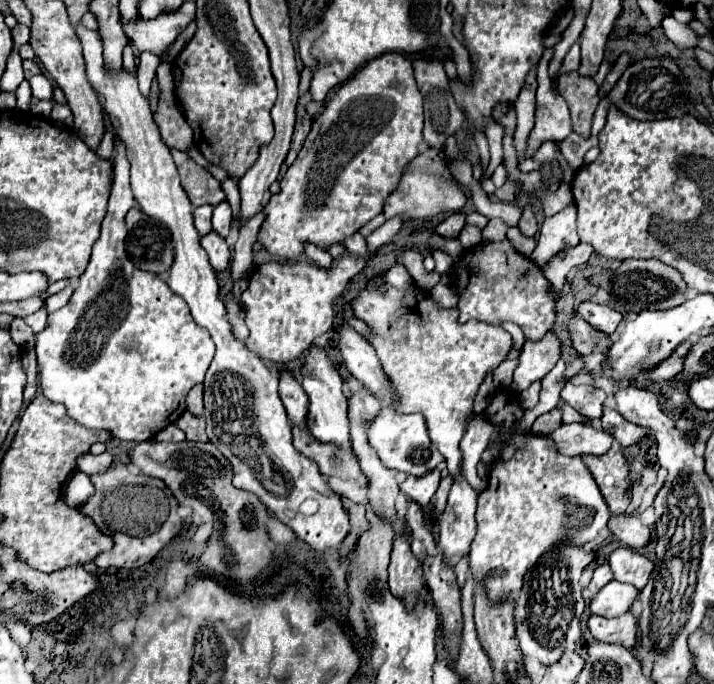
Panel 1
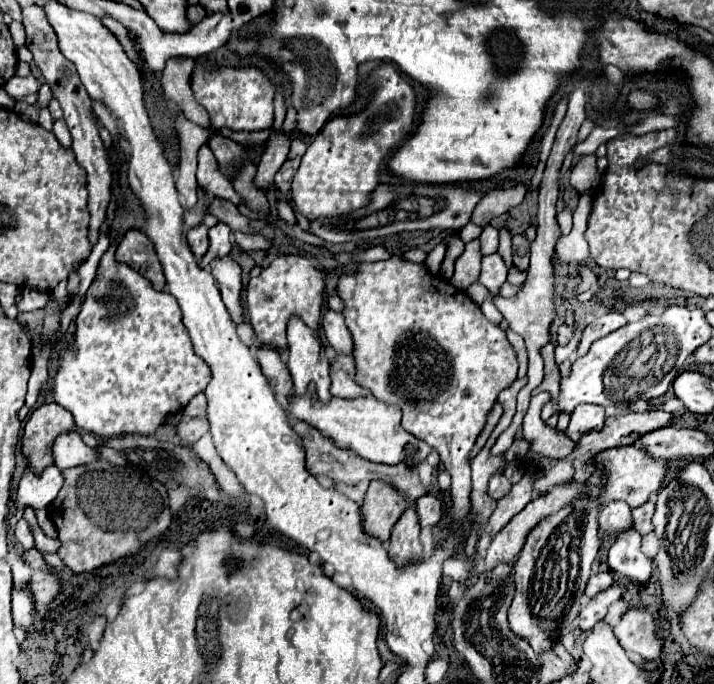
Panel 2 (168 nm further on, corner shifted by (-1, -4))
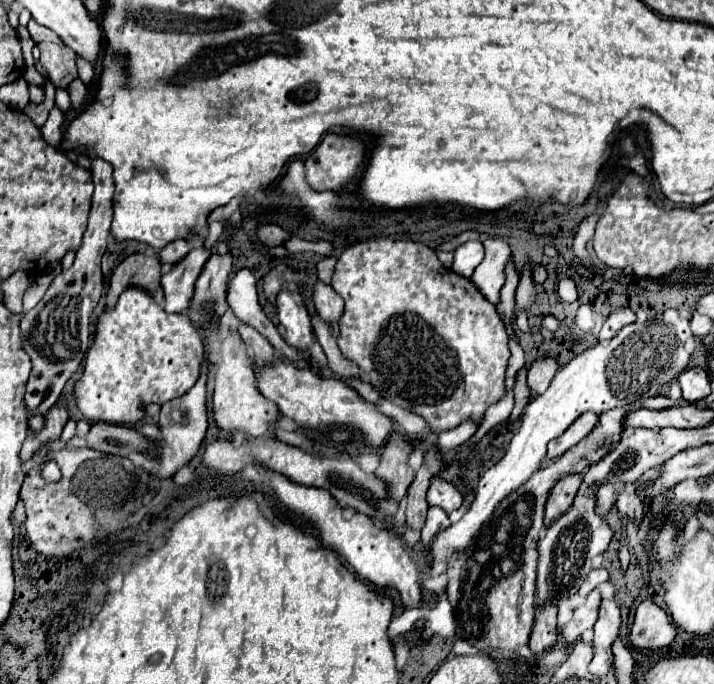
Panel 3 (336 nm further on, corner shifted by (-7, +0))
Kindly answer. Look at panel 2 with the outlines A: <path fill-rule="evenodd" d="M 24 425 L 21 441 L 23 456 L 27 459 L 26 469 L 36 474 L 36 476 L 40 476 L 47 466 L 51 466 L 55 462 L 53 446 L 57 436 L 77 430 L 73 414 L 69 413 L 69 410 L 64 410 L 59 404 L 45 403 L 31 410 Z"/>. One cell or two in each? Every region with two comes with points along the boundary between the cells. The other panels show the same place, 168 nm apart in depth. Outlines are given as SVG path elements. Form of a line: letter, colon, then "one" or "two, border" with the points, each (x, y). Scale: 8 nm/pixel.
A: one

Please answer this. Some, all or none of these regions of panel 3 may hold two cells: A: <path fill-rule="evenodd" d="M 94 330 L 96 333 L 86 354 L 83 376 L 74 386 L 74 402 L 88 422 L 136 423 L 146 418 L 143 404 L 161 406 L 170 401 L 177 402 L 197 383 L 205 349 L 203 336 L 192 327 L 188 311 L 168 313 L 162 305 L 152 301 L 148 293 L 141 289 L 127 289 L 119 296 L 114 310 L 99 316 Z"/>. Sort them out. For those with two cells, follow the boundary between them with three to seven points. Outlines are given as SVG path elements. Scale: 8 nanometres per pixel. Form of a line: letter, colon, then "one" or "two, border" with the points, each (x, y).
A: one

